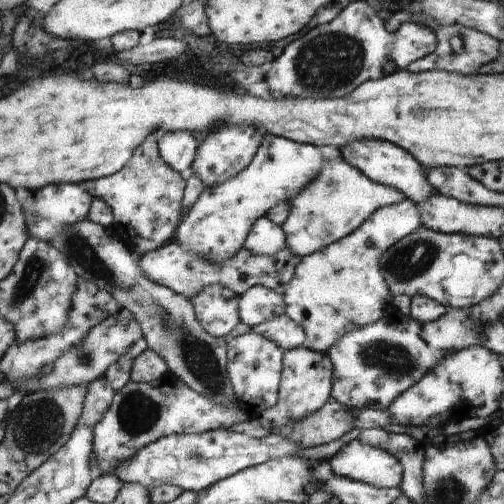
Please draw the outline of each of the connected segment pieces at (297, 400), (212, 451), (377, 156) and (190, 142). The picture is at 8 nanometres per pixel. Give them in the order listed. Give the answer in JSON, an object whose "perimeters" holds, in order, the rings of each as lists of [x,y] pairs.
{"perimeters":[[[[302,346],[286,351],[283,356],[276,404],[260,412],[258,415],[260,425],[270,430],[282,426],[285,422],[295,423],[320,411],[331,396],[333,379],[334,362],[326,352],[319,353]]],[[[227,428],[201,435],[173,434],[144,447],[131,460],[127,460],[116,474],[126,483],[140,483],[149,489],[160,485],[178,485],[186,491],[201,493],[245,468],[255,467],[270,459],[292,457],[300,448],[294,441],[274,433],[261,439],[228,431]]],[[[360,139],[347,146],[339,148],[342,158],[352,166],[364,173],[378,184],[388,185],[404,193],[406,199],[413,200],[417,205],[426,202],[435,190],[428,182],[428,168],[424,168],[416,157],[399,145],[383,140]]],[[[164,131],[160,140],[162,156],[178,172],[192,168],[202,143],[202,137],[188,131]]]]}

